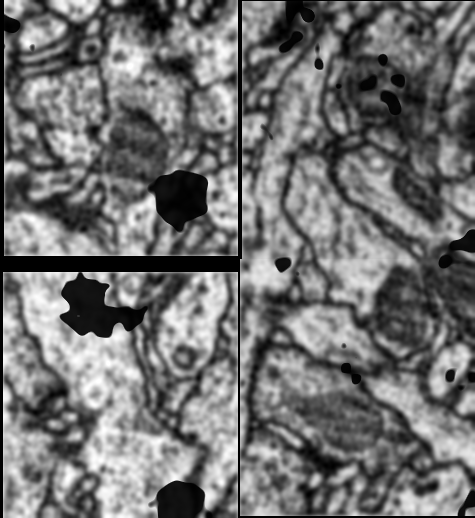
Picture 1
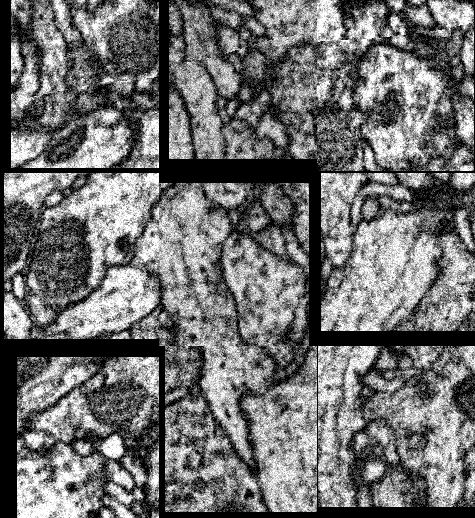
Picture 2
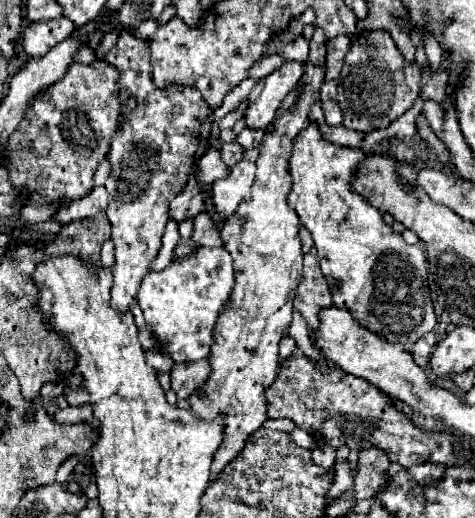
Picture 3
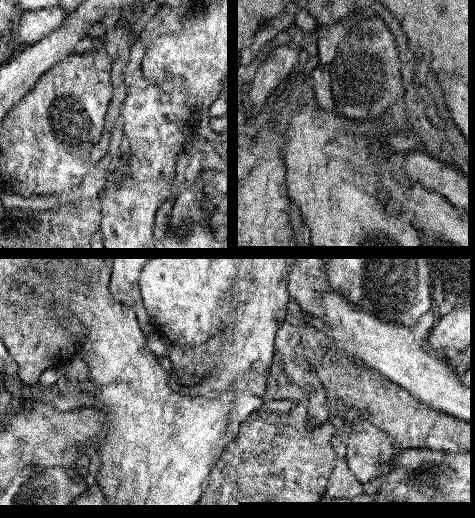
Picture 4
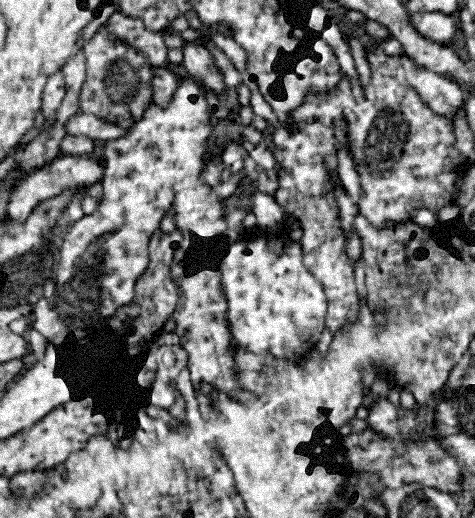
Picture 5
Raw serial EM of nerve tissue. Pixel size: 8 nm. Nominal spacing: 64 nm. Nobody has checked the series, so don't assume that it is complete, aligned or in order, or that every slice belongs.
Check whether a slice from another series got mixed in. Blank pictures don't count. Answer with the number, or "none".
none

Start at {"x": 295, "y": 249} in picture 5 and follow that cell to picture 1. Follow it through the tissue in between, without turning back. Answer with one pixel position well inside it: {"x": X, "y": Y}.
{"x": 191, "y": 320}

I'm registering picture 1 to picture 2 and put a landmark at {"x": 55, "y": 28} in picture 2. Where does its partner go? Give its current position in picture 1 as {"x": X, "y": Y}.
{"x": 455, "y": 76}

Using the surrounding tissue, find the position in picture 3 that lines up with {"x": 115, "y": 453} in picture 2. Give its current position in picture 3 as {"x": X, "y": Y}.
{"x": 349, "y": 476}

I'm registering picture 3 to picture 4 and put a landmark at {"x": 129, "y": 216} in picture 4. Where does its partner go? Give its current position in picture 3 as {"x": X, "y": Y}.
{"x": 140, "y": 227}

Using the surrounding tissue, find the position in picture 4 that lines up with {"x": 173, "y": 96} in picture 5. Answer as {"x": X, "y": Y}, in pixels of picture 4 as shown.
{"x": 311, "y": 92}

